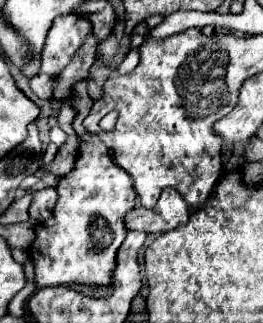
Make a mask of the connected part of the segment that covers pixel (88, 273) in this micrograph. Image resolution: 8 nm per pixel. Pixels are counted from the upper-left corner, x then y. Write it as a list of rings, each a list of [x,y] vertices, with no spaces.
[[[97,134],[81,136],[83,146],[75,168],[59,180],[59,200],[53,208],[53,216],[45,222],[35,226],[35,240],[31,244],[31,260],[35,264],[35,282],[37,286],[59,286],[59,284],[85,284],[85,286],[111,286],[113,284],[113,270],[115,270],[115,256],[119,246],[127,236],[125,228],[125,214],[135,208],[135,190],[131,178],[123,168],[115,164],[107,146],[99,140]]]

